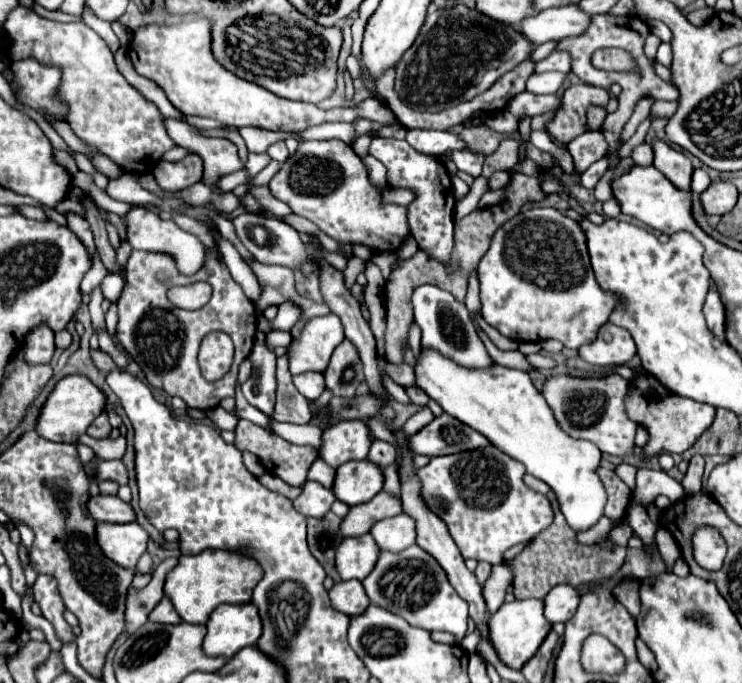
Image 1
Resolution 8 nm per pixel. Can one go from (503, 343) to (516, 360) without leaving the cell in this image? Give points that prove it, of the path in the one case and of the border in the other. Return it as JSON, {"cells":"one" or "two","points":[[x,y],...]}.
{"cells":"two","points":[[475,325],[478,325],[479,329],[485,332],[499,350],[503,350],[503,352],[518,350]]}

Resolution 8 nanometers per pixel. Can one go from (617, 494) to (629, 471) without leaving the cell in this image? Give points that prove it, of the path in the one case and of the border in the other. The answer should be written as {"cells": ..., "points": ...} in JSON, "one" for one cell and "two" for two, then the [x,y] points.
{"cells":"two","points":[[614,468],[616,476],[632,491]]}

